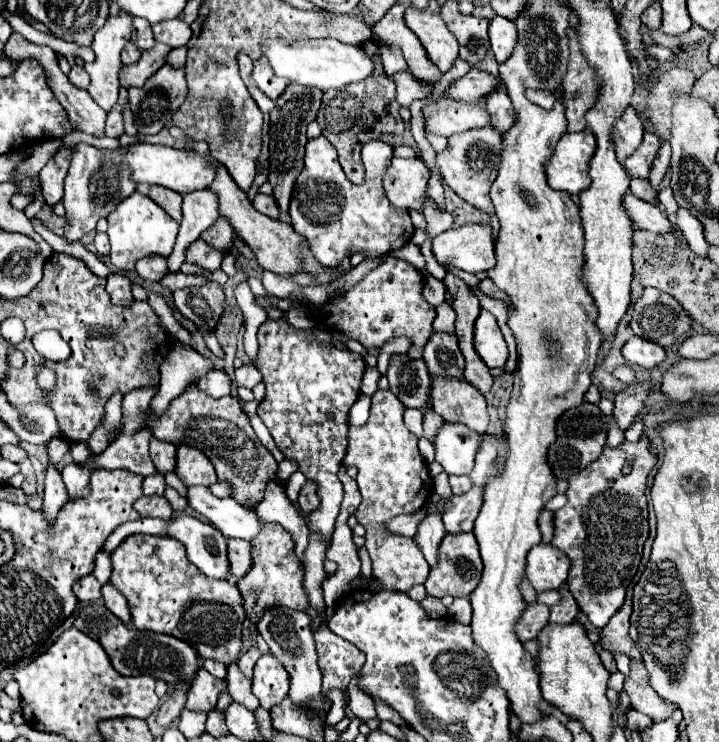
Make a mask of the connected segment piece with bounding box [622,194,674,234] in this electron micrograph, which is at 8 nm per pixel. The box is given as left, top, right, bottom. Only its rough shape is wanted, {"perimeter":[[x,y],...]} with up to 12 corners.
{"perimeter":[[634,194],[622,204],[636,228],[674,232],[672,220]]}

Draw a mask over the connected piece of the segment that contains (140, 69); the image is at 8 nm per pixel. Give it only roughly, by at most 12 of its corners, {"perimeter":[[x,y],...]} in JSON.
{"perimeter":[[156,46],[130,66],[120,68],[124,88],[142,88],[166,64],[170,48]]}

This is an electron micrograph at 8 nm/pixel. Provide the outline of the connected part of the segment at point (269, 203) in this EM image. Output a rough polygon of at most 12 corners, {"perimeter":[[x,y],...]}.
{"perimeter":[[258,194],[254,208],[270,218],[280,218],[274,196]]}

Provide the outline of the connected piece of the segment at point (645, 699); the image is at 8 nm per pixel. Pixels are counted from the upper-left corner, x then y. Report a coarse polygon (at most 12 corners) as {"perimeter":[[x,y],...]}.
{"perimeter":[[630,660],[624,690],[630,708],[648,714],[654,722],[676,710],[648,684],[642,662]]}

